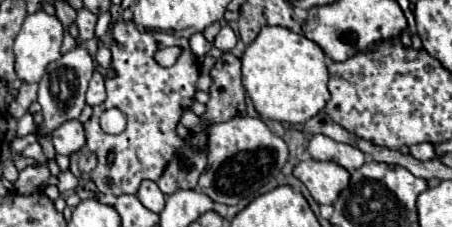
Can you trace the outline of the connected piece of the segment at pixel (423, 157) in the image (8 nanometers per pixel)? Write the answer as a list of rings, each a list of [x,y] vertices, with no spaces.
[[[431,143],[413,145],[413,147],[409,147],[409,153],[411,153],[415,159],[419,159],[419,161],[429,161],[429,159],[435,157],[435,149],[433,149]]]

